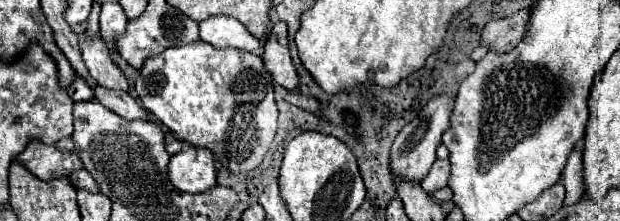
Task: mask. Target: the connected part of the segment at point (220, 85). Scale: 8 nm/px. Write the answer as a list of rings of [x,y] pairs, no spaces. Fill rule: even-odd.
[[[195,41],[183,47],[171,47],[157,57],[145,61],[139,77],[135,81],[137,95],[143,107],[153,113],[179,141],[187,141],[193,147],[209,149],[215,161],[221,163],[231,173],[247,173],[263,163],[269,145],[277,133],[277,105],[273,97],[273,77],[265,69],[261,57],[223,49],[217,51],[209,43]]]

